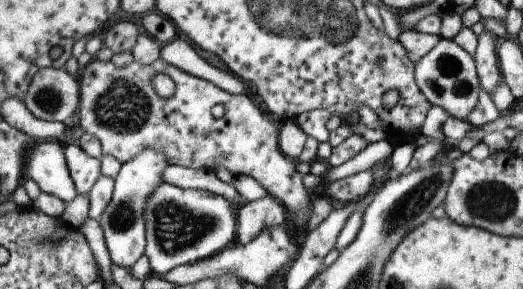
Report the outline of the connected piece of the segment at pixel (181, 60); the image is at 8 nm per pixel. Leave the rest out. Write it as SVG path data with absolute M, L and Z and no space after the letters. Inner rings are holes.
M177 39L169 45L163 45L163 59L167 63L179 67L181 71L187 71L199 79L207 79L207 81L215 83L219 89L225 89L233 95L245 93L243 79L239 79L237 75L231 75L229 71L213 67L209 61L205 61L201 55L197 55L193 45L187 43L185 39Z

